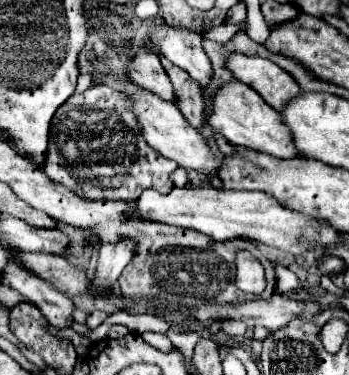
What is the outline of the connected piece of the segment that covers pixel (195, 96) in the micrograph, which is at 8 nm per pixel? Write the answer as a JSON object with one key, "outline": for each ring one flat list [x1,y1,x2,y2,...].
{"outline":[[161,57,161,65,167,71,175,93,177,93,177,103,179,103,179,111,187,117,189,123,195,125,197,131,201,131,203,127,203,91,201,87,177,65,173,65,169,59]]}

